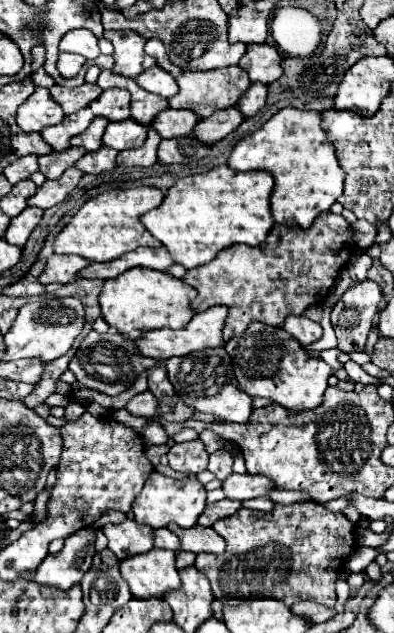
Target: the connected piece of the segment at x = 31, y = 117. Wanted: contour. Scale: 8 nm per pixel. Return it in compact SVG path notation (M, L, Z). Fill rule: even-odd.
M37 87L37 91L17 109L17 125L23 131L41 131L49 125L61 123L65 113L59 103L53 103L49 89Z

